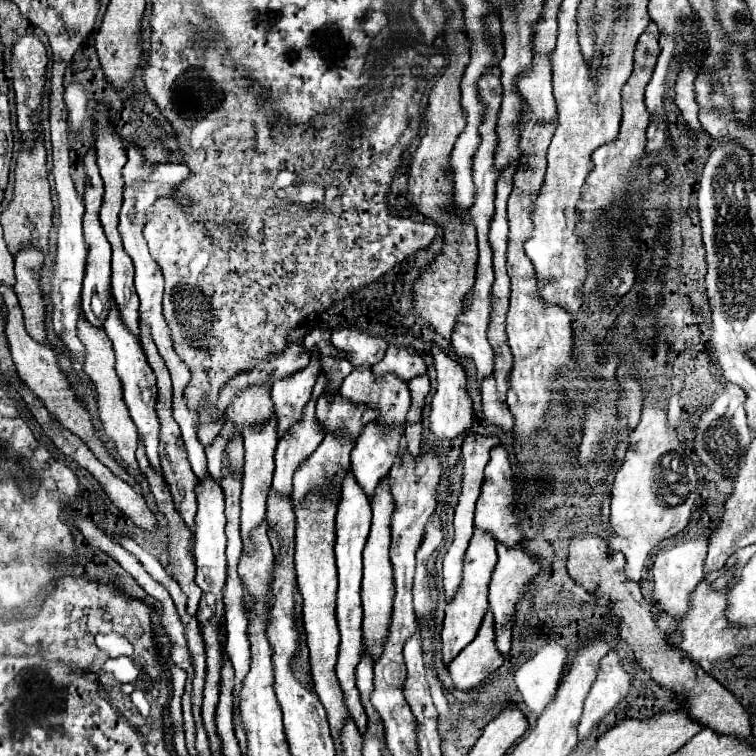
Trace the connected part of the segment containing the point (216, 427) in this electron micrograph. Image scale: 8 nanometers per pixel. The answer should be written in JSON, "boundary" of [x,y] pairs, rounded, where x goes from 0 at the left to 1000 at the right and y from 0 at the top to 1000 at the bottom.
{"boundary":[[[266,546],[266,562],[263,562],[263,570],[261,570],[263,583],[274,591],[287,578],[287,573],[292,570],[292,562],[295,562],[292,554],[284,557],[284,560],[279,560],[276,557],[276,546]]]}

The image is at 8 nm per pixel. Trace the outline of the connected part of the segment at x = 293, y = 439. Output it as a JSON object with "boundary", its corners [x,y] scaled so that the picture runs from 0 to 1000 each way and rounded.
{"boundary":[[[419,499],[419,507],[414,512],[414,525],[409,528],[409,536],[403,536],[403,549],[398,549],[398,557],[377,573],[377,578],[369,581],[366,597],[364,597],[364,631],[361,644],[372,652],[388,649],[388,626],[396,618],[398,610],[403,610],[419,589],[427,583],[430,573],[419,567],[419,557],[414,557],[414,536],[419,525],[430,517],[430,499]]]}

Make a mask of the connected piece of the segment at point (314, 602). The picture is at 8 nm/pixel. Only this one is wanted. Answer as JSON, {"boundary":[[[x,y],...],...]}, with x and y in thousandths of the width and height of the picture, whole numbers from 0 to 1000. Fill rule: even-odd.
{"boundary":[[[440,652],[435,663],[425,663],[425,657],[409,657],[398,673],[390,673],[393,681],[393,708],[390,708],[390,755],[393,755],[393,776],[401,787],[401,824],[409,853],[411,872],[411,896],[417,906],[417,917],[422,919],[438,959],[438,972],[446,978],[446,964],[451,964],[451,954],[456,954],[456,927],[443,896],[446,858],[448,858],[448,832],[443,816],[443,784],[446,784],[446,750],[440,731],[440,684],[446,679],[446,663],[451,652]]]}

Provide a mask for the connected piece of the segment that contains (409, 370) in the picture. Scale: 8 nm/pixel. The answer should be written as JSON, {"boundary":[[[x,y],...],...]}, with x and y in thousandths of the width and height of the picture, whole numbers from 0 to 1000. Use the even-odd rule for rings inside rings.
{"boundary":[[[515,456],[509,472],[499,483],[493,483],[493,493],[496,496],[522,493],[528,501],[544,504],[546,499],[565,493],[565,483],[546,459]]]}

